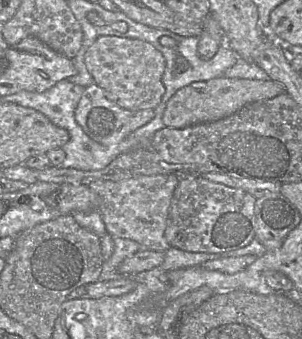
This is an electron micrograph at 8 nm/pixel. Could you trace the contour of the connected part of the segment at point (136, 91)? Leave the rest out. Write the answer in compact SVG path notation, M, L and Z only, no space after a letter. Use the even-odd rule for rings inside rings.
M100 36L84 55L87 71L105 96L127 110L155 109L165 93L163 75L166 61L149 42L118 36Z

